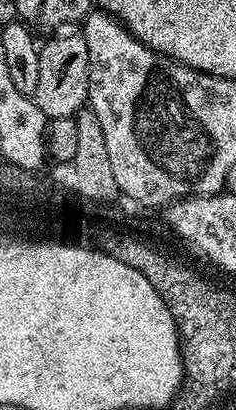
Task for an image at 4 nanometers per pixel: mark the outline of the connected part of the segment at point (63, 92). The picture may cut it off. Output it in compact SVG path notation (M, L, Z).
M53 33L49 40L40 44L39 53L39 86L31 96L37 107L44 113L46 120L72 119L89 102L89 58L87 57L87 41L84 34L65 35L69 33Z

